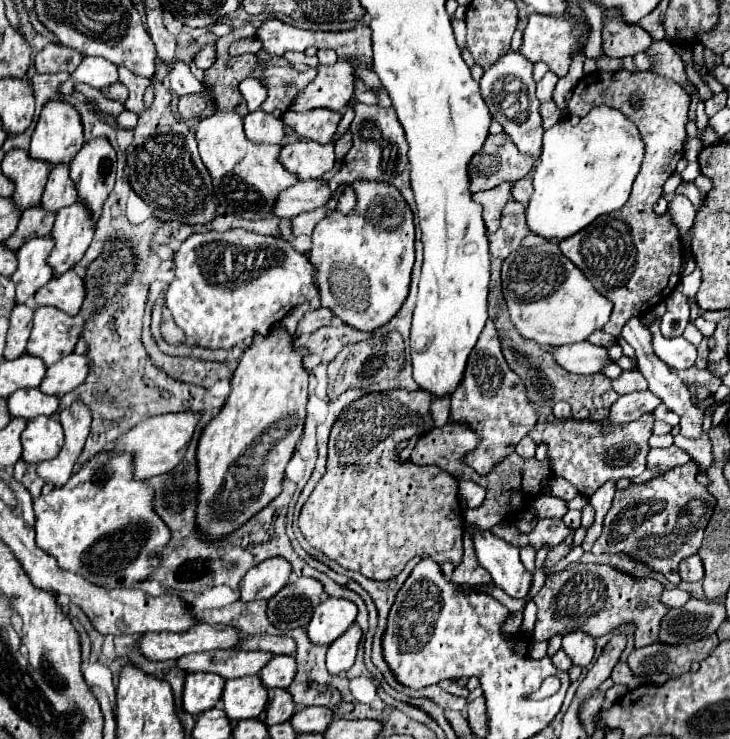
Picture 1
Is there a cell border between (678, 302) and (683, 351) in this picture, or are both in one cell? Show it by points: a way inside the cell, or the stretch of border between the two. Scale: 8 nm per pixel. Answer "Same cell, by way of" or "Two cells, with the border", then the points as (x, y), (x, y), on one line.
Two cells, with the border (666, 301), (666, 312), (662, 315), (662, 318), (660, 319), (661, 334), (665, 338), (676, 338), (683, 335)

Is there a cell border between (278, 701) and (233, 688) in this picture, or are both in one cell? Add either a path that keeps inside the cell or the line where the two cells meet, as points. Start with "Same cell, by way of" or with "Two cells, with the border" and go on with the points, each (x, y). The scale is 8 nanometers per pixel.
Two cells, with the border (258, 719), (259, 715), (264, 710), (266, 710), (267, 702), (269, 701), (269, 689)

